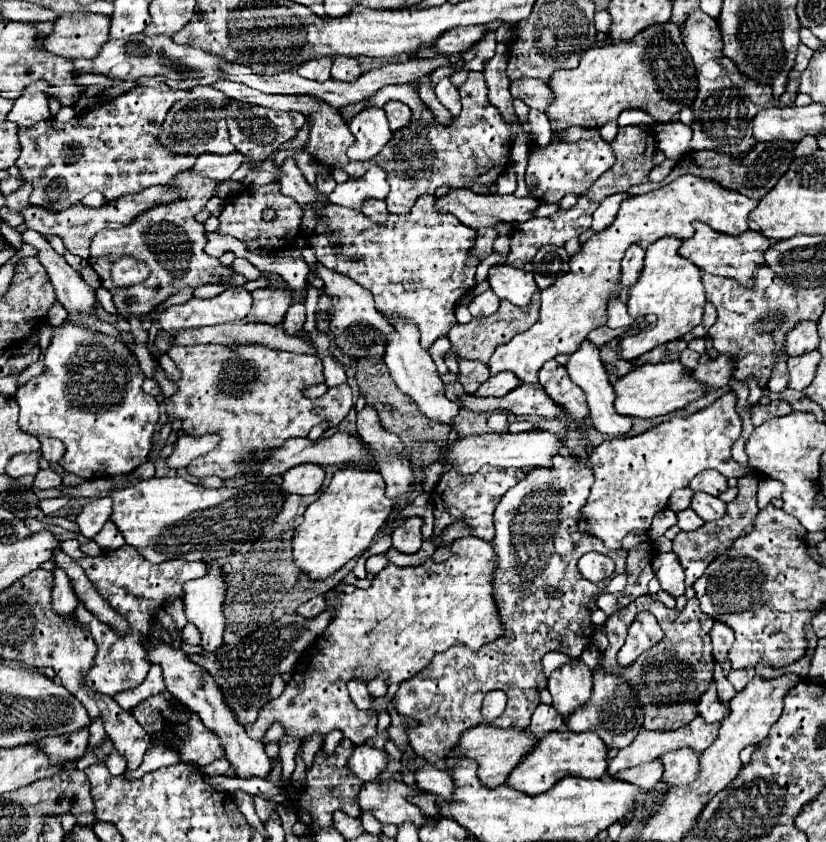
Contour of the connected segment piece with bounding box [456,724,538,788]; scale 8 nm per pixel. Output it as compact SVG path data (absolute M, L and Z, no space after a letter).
M480 724L476 728L466 730L466 734L462 734L462 738L456 746L456 754L476 760L478 766L480 766L478 768L478 778L482 780L484 786L494 788L494 786L500 786L500 784L506 782L510 772L522 762L522 758L526 754L530 754L534 750L536 744L538 744L538 738L534 734L530 734L528 730L492 728L490 724Z

